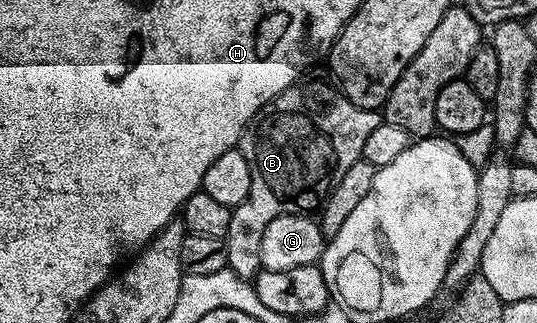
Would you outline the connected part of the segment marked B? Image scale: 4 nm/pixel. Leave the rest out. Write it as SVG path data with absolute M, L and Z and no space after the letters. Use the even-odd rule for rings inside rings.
M301 78L291 84L282 94L278 94L264 108L261 108L248 123L241 136L239 149L246 162L250 162L250 194L240 205L232 209L230 230L223 236L228 251L228 267L234 274L246 281L251 281L261 271L260 251L262 234L270 222L279 216L302 216L312 214L332 195L332 189L364 155L366 138L370 138L374 126L382 123L379 111L362 106L354 106L335 83L327 84L324 80Z

